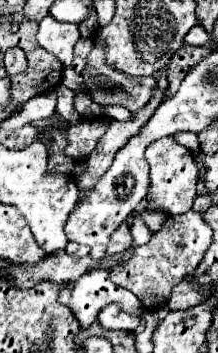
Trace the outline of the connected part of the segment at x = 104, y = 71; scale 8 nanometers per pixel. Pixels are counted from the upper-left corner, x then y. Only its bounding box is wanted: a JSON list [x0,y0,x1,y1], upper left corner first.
[81,45,155,111]

